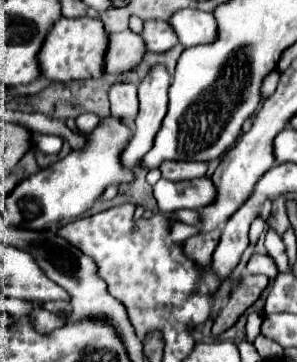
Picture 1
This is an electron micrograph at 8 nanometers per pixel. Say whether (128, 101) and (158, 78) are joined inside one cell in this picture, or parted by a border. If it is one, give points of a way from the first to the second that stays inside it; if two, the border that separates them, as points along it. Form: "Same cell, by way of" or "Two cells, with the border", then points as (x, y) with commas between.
Two cells, with the border (132, 128), (136, 116), (139, 112), (139, 98), (137, 95), (137, 85)

